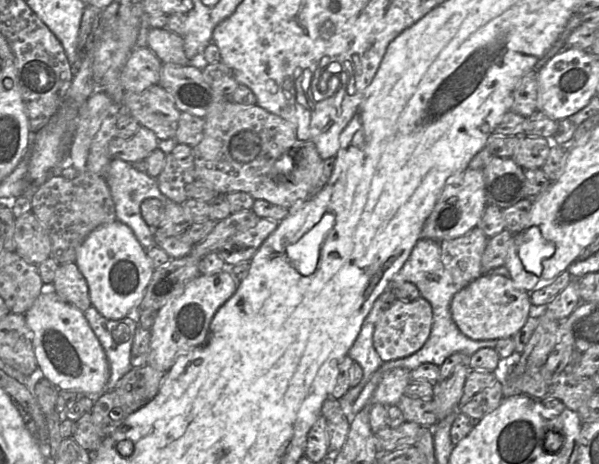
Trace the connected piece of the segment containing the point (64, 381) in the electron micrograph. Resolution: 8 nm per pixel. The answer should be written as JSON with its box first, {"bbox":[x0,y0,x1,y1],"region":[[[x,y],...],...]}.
{"bbox":[24,289,109,397],"region":[[[49,289],[37,297],[24,316],[33,332],[35,358],[44,378],[60,390],[70,390],[85,396],[97,397],[104,392],[109,365],[84,312],[63,301]]]}

